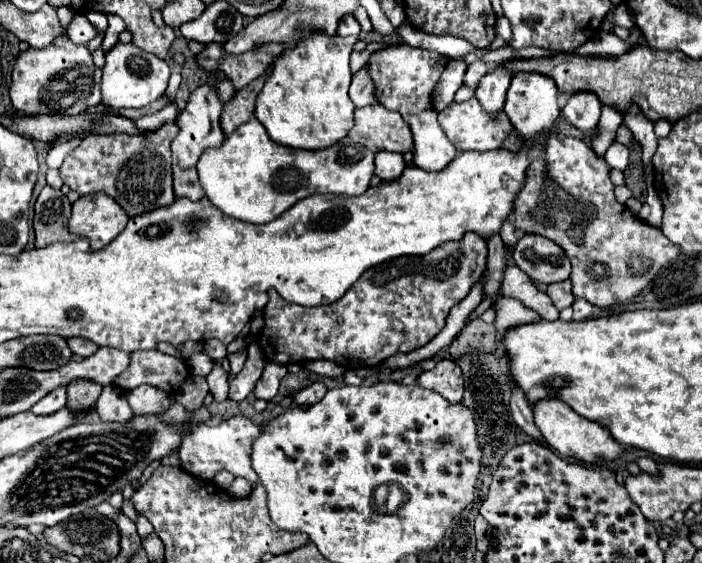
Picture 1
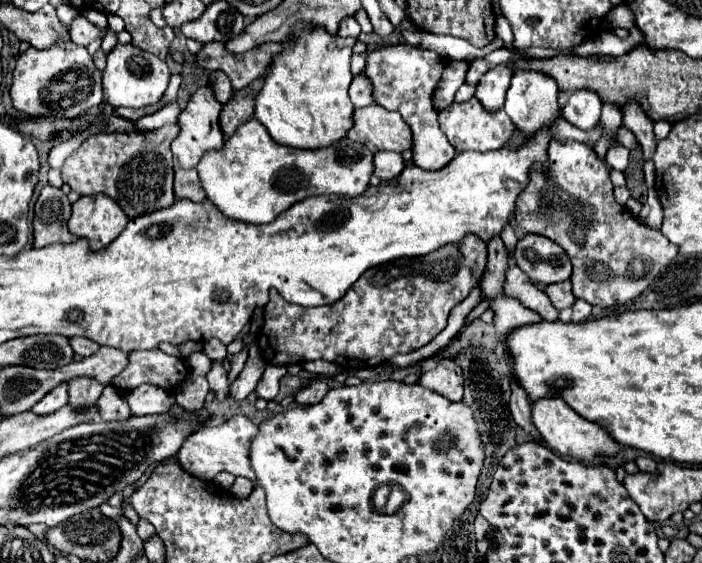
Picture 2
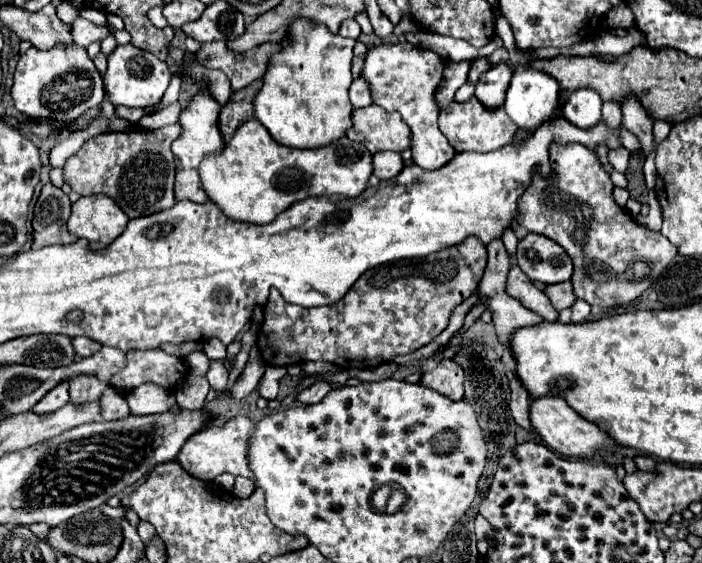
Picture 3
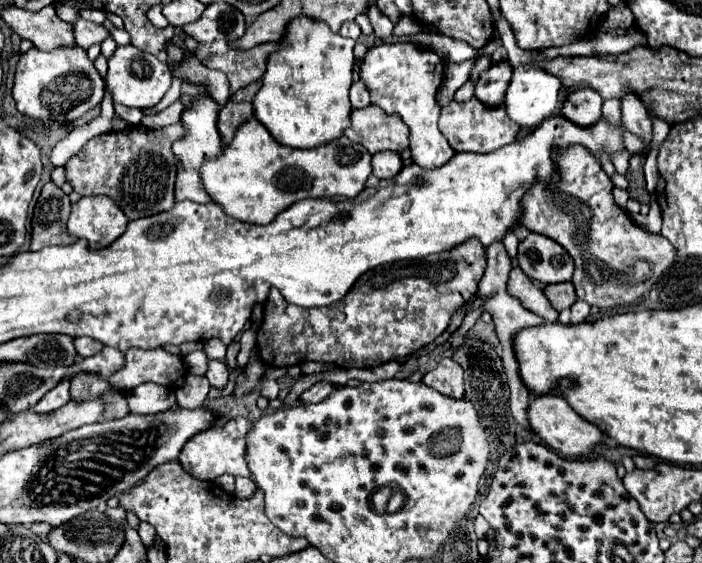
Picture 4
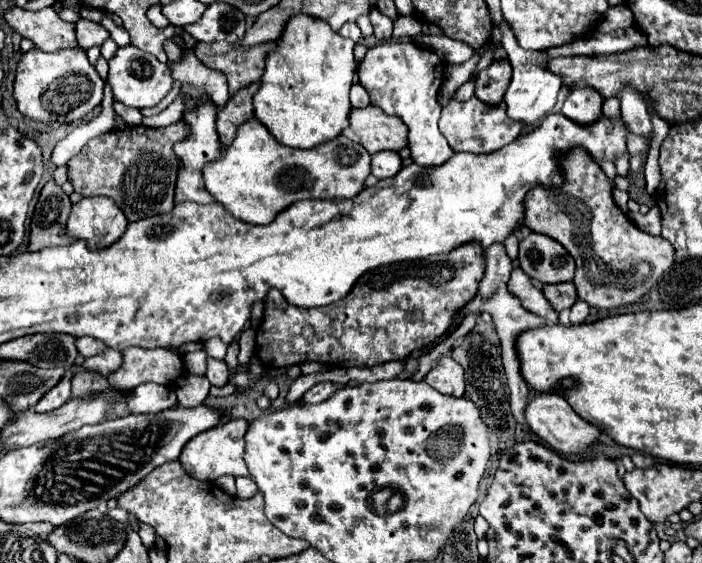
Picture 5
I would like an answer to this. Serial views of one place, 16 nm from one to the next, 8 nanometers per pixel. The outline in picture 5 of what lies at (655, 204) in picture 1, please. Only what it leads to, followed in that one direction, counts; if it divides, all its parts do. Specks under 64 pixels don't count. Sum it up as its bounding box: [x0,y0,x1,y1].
[630,206,660,236]

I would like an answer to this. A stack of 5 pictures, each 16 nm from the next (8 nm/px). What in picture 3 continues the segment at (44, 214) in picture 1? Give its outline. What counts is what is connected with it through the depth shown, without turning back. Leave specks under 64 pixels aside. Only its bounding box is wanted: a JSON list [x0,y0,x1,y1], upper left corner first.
[32,184,76,250]

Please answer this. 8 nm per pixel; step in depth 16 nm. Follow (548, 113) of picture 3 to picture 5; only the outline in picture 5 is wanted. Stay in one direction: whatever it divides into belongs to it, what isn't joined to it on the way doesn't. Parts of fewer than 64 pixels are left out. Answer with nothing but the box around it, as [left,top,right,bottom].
[500,22,562,126]

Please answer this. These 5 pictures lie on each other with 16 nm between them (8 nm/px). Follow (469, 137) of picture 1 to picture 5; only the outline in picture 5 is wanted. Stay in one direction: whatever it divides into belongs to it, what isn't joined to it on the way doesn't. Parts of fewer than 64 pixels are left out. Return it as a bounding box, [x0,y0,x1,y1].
[440,96,524,154]

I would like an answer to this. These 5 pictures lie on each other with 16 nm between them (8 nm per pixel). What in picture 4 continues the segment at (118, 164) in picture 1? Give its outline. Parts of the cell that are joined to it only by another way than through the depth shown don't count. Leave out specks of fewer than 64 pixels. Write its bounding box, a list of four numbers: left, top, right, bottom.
[66,122,184,220]

